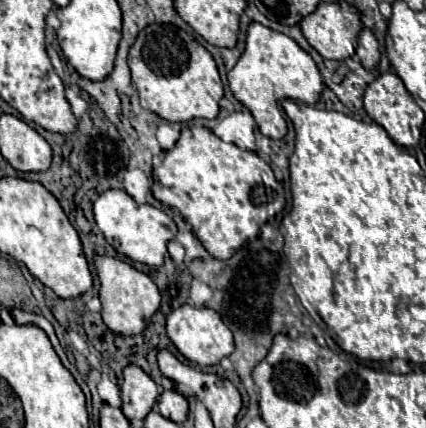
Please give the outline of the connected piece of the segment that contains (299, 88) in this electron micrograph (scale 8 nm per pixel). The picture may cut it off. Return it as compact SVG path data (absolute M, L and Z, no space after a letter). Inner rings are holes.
M261 23L249 25L245 53L227 73L227 79L235 99L253 113L261 133L271 139L283 139L288 131L286 119L283 116L273 116L273 105L279 105L283 99L295 99L313 105L321 99L323 93L323 79L313 57L303 51L291 37Z

